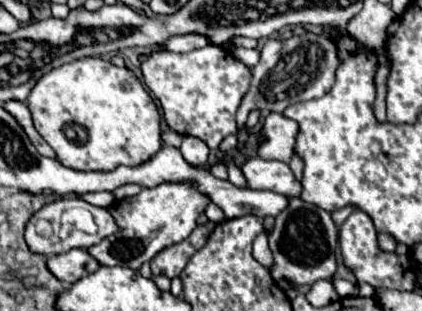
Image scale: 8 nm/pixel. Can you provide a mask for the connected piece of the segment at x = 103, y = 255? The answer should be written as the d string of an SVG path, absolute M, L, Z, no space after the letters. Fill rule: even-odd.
M160 183L154 189L144 187L136 197L116 201L110 207L112 217L122 229L116 235L106 237L102 243L92 245L88 251L100 261L100 265L122 265L130 269L140 269L142 263L150 261L162 249L184 241L196 227L196 219L206 211L210 199L198 191L192 183ZM140 243L140 253L138 253Z

